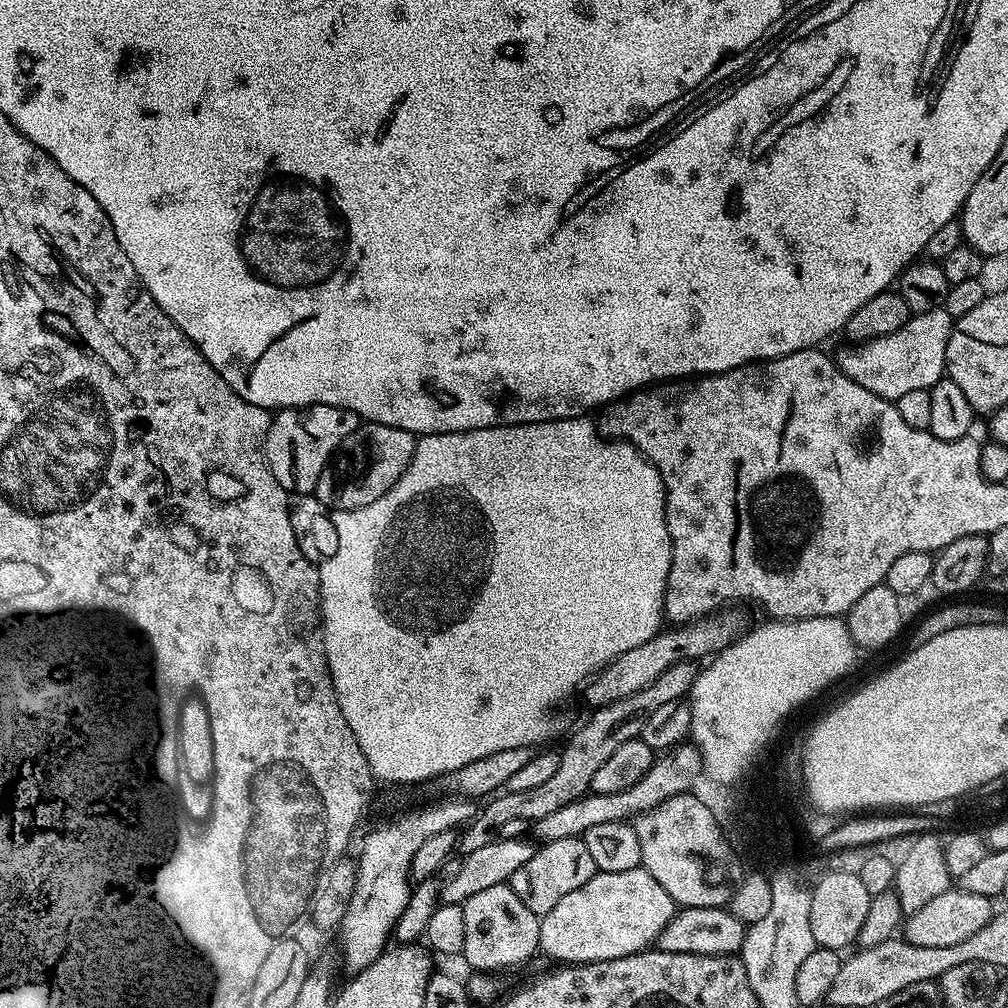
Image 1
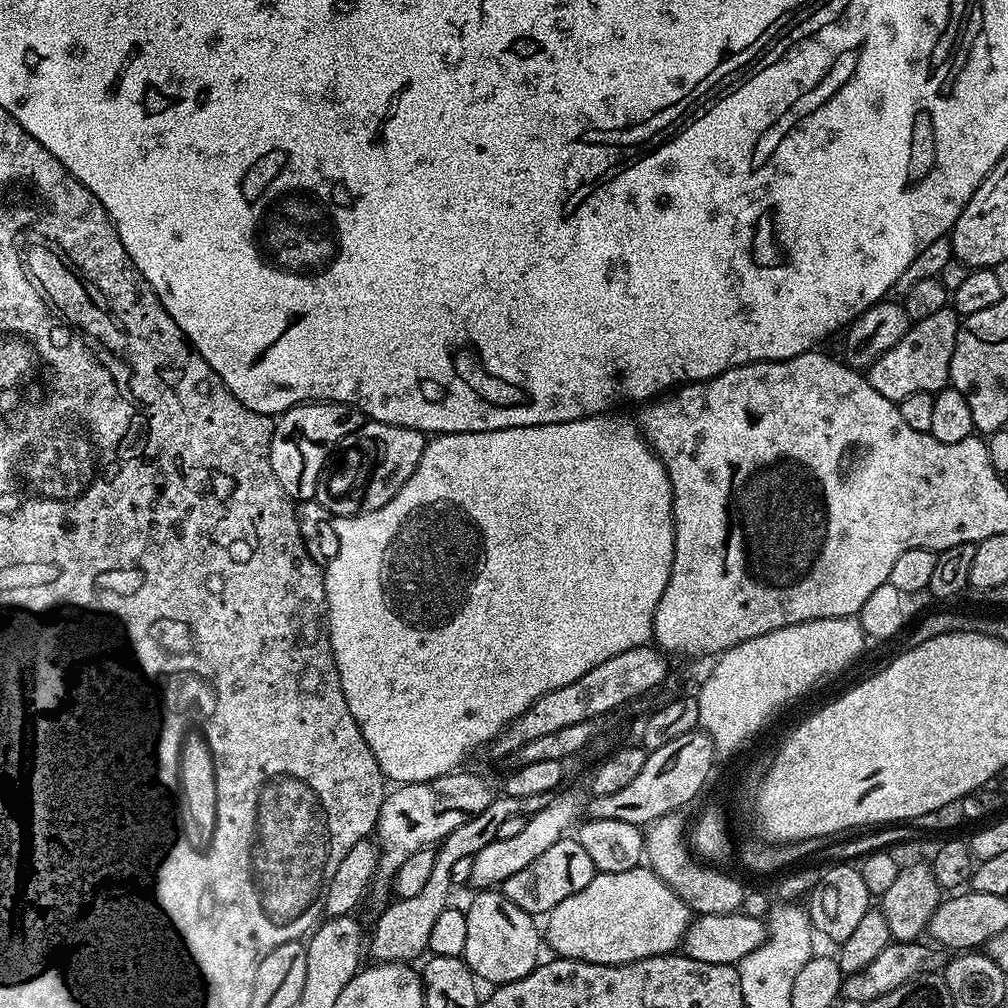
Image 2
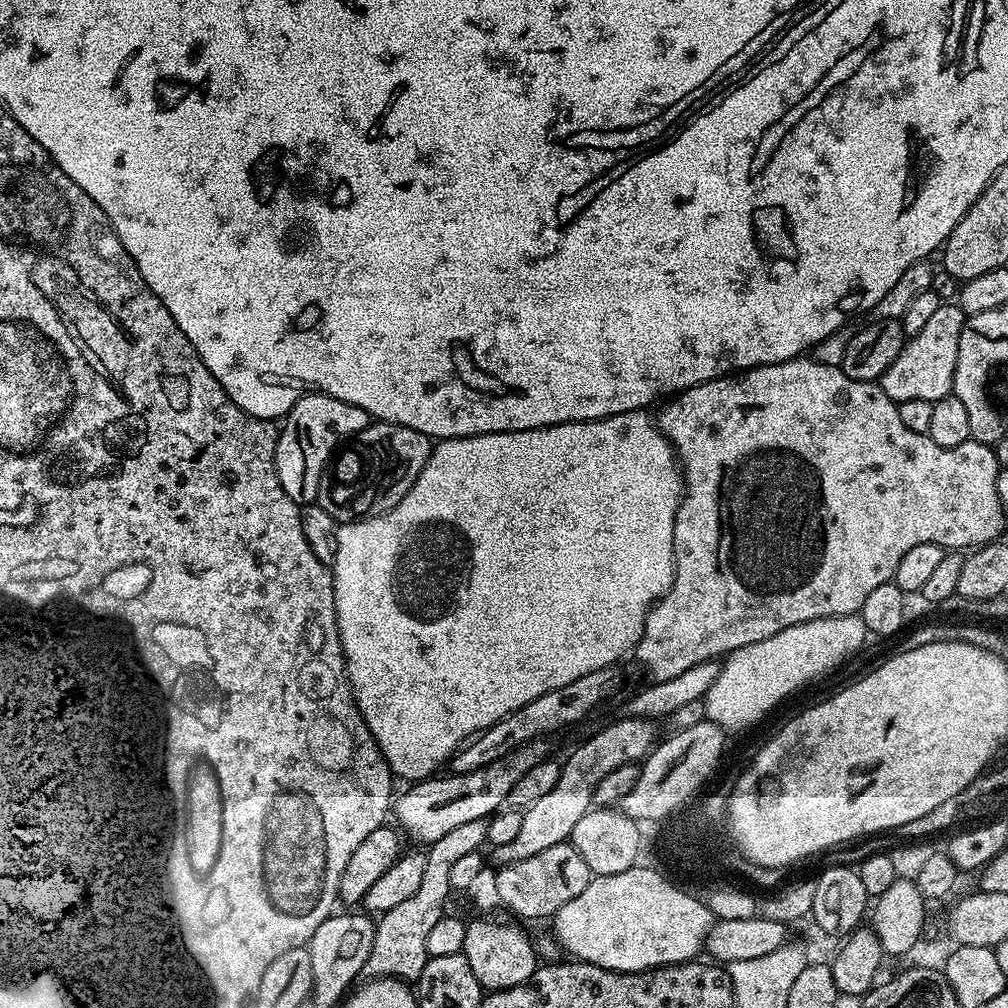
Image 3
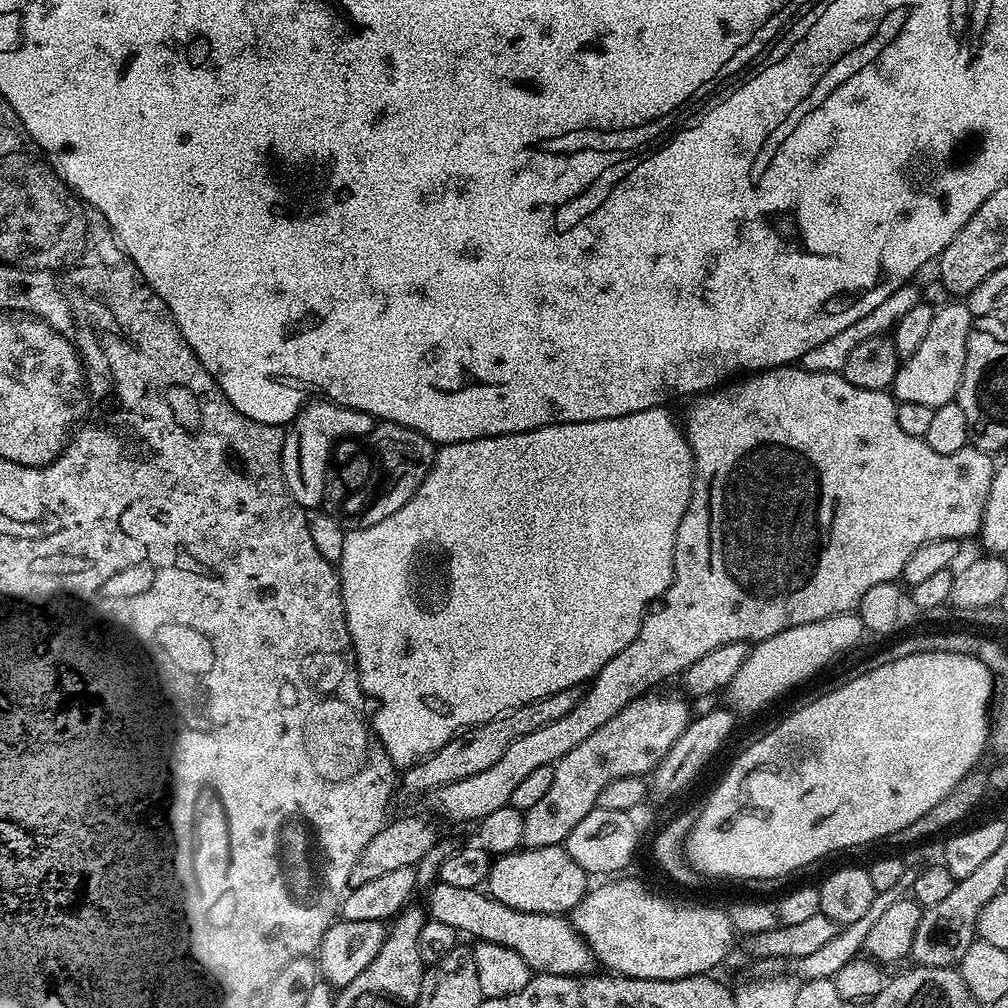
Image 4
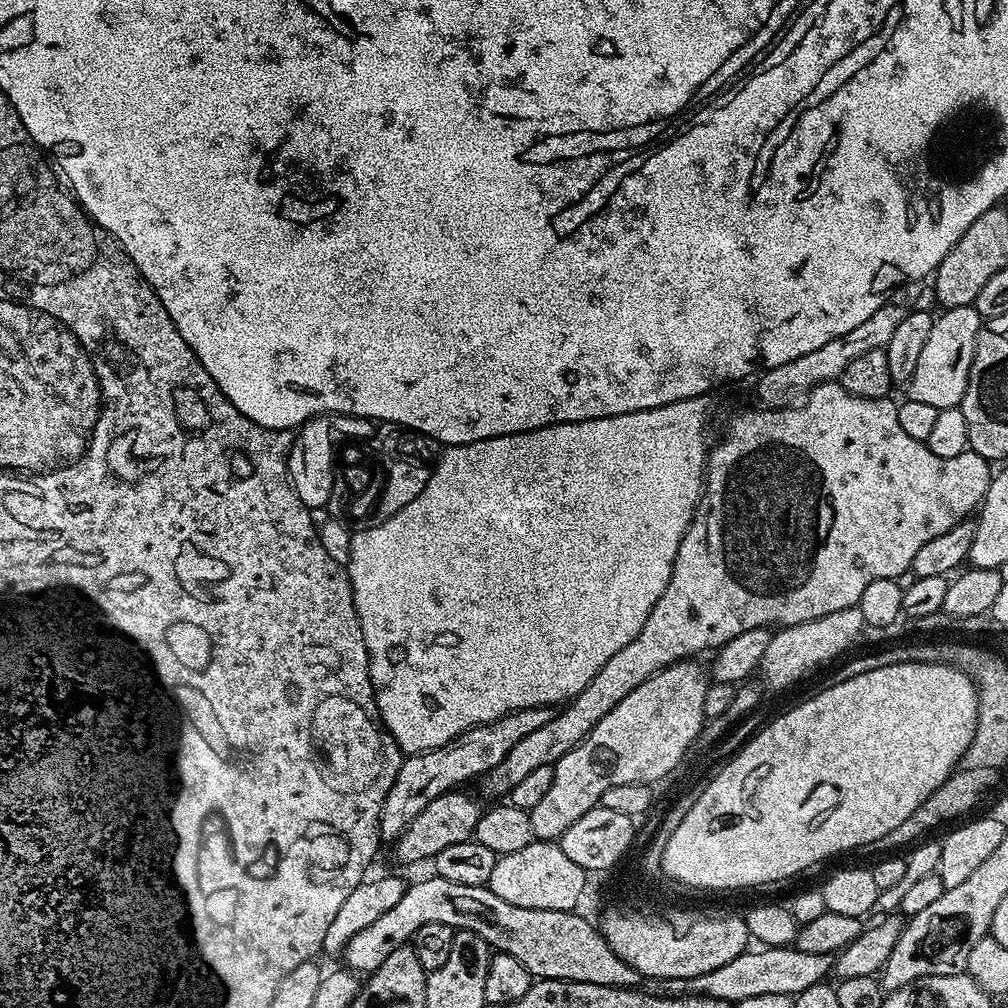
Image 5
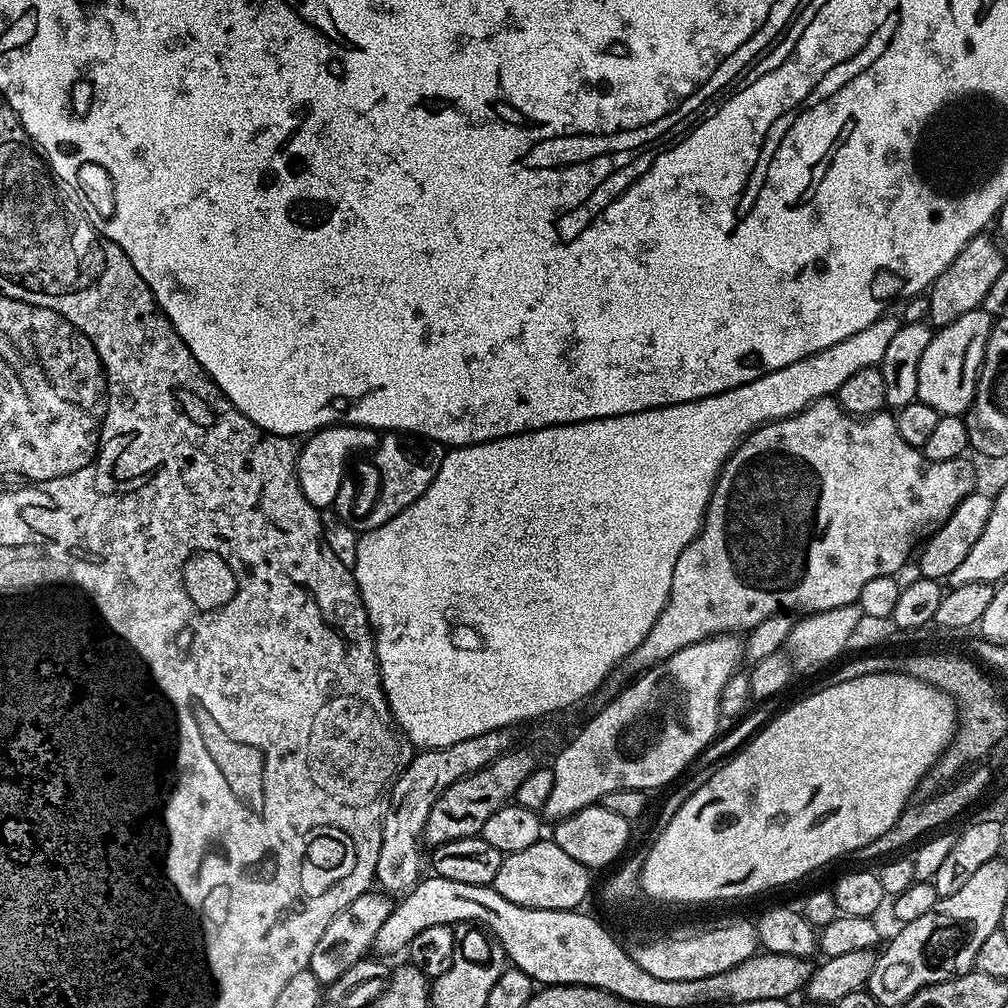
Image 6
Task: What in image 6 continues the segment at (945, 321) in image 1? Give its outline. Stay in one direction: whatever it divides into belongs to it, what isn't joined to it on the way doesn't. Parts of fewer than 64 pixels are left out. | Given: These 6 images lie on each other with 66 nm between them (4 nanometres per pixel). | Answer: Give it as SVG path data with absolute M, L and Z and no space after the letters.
M983 307L970 310L970 314L962 314L962 318L954 318L945 328L936 328L930 338L930 346L926 346L922 354L922 362L918 364L918 394L919 403L934 406L941 416L963 416L974 402L976 383L980 377L980 368L984 364L984 355L988 349L988 339L992 333L994 318L984 311Z

